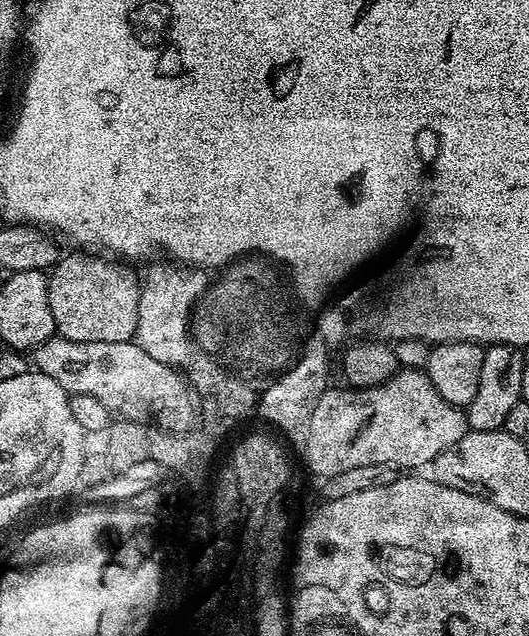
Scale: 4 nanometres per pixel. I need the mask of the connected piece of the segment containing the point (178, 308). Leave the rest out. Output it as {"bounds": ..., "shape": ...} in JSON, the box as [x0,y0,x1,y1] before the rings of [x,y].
{"bounds":[134,260,208,368],"shape":[[[171,260],[162,261],[151,264],[156,266],[149,267],[147,278],[145,274],[142,279],[134,341],[138,342],[145,352],[149,352],[153,360],[166,366],[183,368],[187,361],[192,361],[193,338],[189,333],[189,323],[197,303],[208,293],[208,271],[203,268],[188,268]]]}

